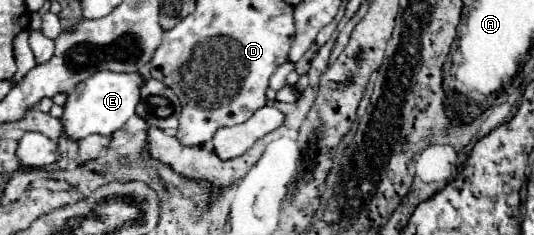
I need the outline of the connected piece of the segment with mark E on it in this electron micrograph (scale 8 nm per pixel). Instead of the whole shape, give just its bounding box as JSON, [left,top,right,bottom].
[60,72,144,142]

